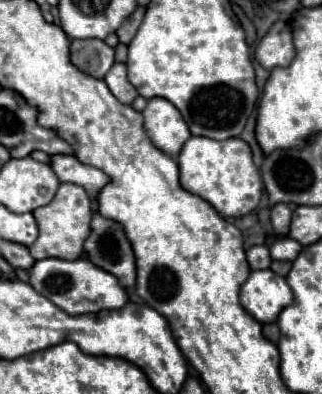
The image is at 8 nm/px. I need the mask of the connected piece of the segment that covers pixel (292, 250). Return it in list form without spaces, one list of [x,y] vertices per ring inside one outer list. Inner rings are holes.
[[[285,238],[285,240],[275,240],[271,244],[271,258],[273,260],[295,260],[297,254],[301,252],[301,244],[293,238]]]

